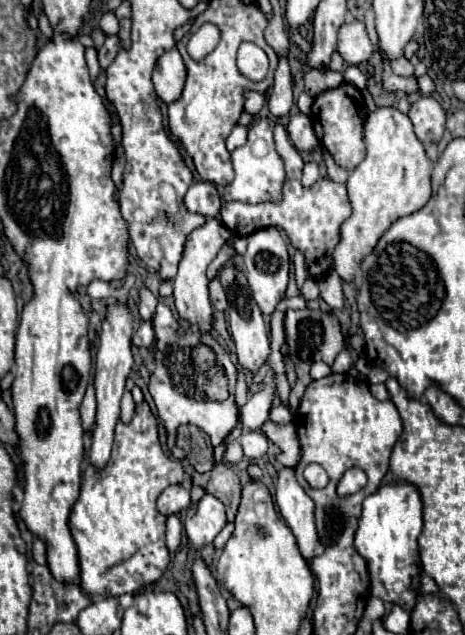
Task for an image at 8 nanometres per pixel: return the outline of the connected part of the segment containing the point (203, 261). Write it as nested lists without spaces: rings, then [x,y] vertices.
[[[207,218],[207,222],[203,226],[199,226],[197,230],[193,230],[187,236],[185,242],[185,250],[183,250],[183,258],[179,262],[179,272],[173,278],[173,296],[175,296],[175,306],[177,312],[183,320],[191,322],[191,324],[201,324],[201,322],[213,322],[213,306],[209,300],[209,280],[205,276],[207,266],[211,264],[211,260],[217,256],[219,248],[233,236],[233,232],[229,228],[225,228],[225,224],[217,218]]]

